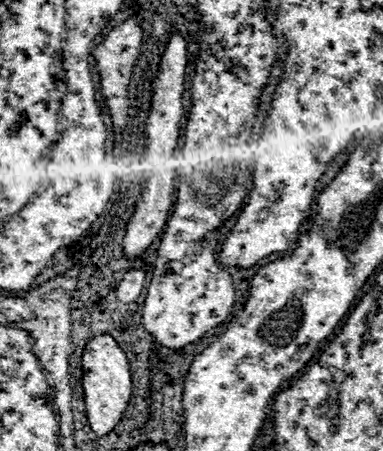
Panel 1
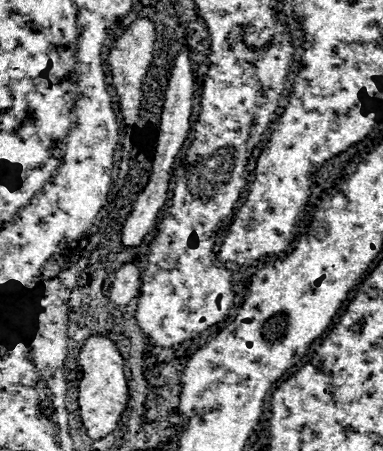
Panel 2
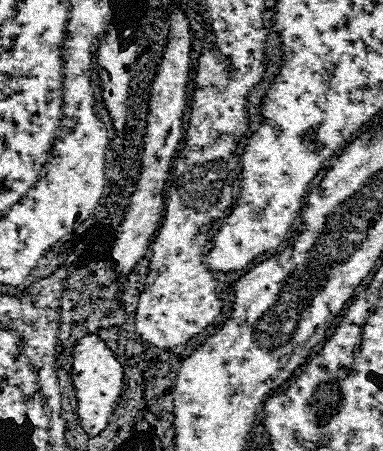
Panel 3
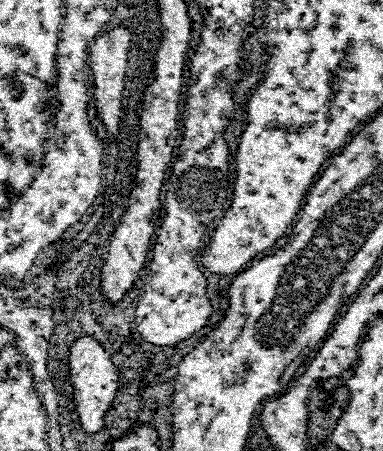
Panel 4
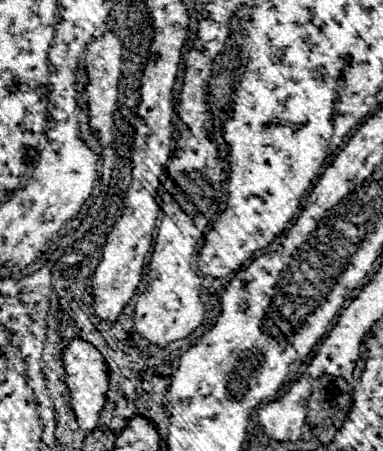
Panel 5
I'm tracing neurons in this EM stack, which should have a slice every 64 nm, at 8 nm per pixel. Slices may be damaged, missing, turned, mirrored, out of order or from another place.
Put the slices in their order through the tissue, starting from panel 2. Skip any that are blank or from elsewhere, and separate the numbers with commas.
2, 1, 3, 4, 5

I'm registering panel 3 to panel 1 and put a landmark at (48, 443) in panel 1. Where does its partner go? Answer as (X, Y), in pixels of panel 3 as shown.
(41, 444)

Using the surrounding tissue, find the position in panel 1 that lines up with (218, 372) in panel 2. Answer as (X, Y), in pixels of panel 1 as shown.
(225, 371)

